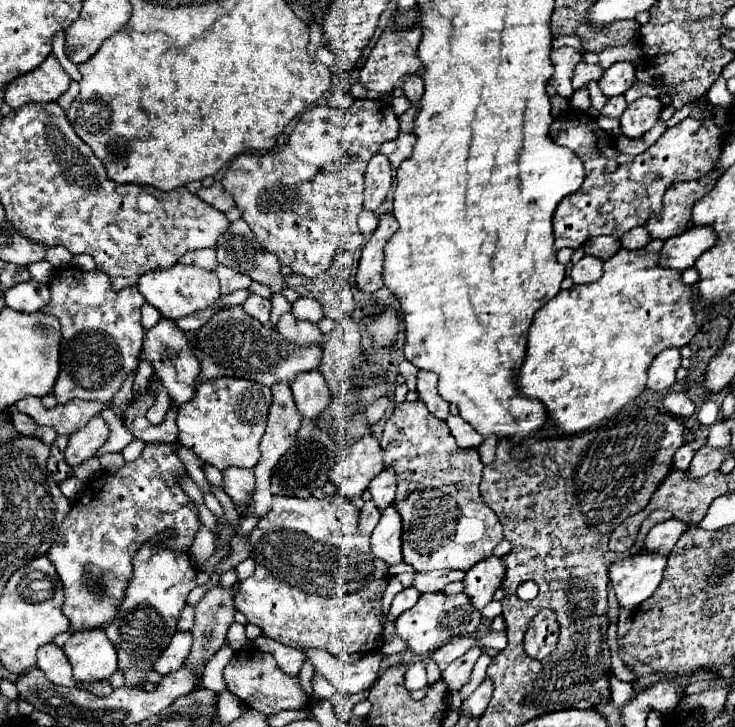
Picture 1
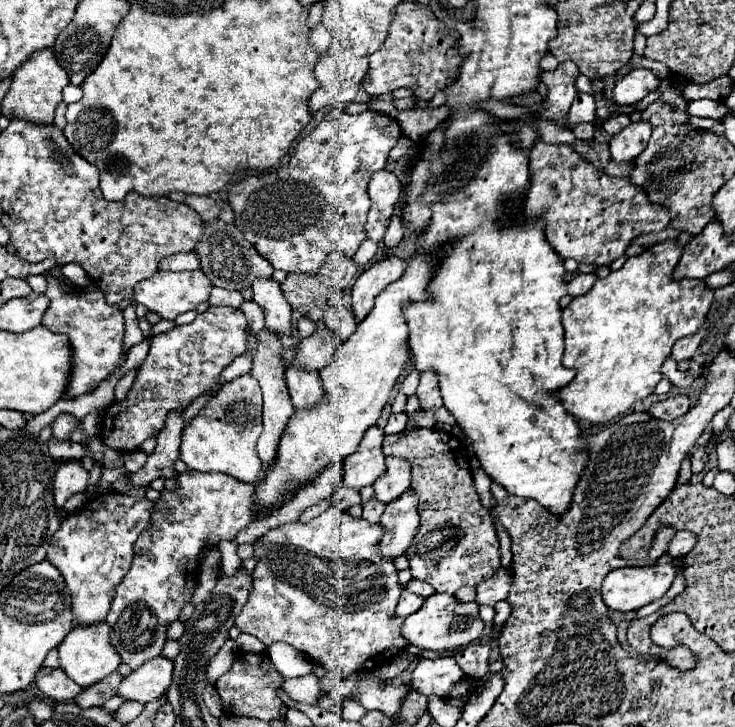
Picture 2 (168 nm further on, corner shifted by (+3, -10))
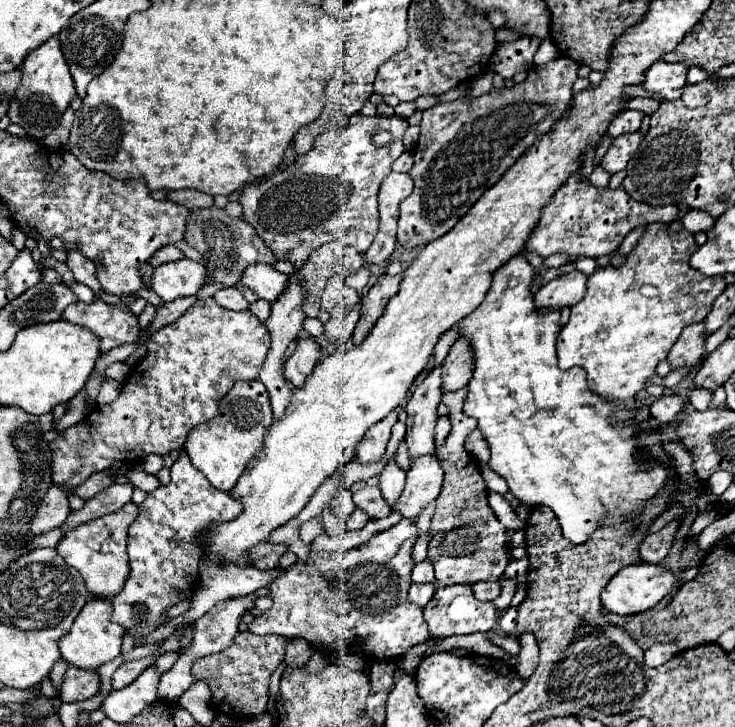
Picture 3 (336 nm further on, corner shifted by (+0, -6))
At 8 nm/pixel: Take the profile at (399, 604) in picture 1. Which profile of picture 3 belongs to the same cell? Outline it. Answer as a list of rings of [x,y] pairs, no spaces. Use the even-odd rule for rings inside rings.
[[[411,584],[411,588],[409,588],[409,600],[413,604],[417,604],[417,606],[423,608],[433,598],[435,590],[437,590],[435,584]]]

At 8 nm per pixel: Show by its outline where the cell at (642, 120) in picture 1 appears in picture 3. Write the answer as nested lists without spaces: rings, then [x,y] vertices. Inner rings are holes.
[[[631,132],[631,134],[621,134],[617,138],[613,138],[607,154],[603,156],[601,160],[601,166],[605,172],[609,174],[615,174],[615,172],[621,172],[625,170],[627,162],[633,158],[635,150],[639,148],[643,140],[643,134],[641,132]]]

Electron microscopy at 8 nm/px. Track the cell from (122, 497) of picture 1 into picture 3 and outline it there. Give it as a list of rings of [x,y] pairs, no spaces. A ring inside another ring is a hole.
[[[125,504],[121,510],[101,516],[101,518],[79,525],[79,528],[67,532],[63,540],[57,544],[57,552],[63,556],[63,560],[77,568],[87,584],[87,590],[93,598],[105,598],[111,600],[117,592],[121,592],[127,576],[129,576],[129,564],[127,564],[127,530],[131,522],[137,516],[135,504]]]

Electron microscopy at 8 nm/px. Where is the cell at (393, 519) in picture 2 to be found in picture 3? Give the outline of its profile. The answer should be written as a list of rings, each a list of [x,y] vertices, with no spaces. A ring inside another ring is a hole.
[[[435,454],[413,460],[411,470],[407,472],[405,490],[393,510],[401,512],[405,518],[417,518],[419,512],[439,496],[443,476],[445,472],[441,472],[441,464]]]

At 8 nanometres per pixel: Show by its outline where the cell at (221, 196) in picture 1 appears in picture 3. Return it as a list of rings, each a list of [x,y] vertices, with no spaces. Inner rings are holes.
[[[175,190],[175,192],[167,194],[167,200],[177,202],[177,204],[189,208],[189,210],[213,206],[213,196],[209,196],[205,192],[199,192],[199,190]]]

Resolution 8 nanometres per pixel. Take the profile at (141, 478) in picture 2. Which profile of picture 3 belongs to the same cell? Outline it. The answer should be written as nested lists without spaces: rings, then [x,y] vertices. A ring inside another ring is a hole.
[[[111,484],[109,488],[101,490],[91,500],[87,500],[81,510],[71,512],[67,516],[65,524],[61,526],[63,534],[71,532],[79,524],[85,524],[89,520],[101,518],[101,516],[105,516],[109,512],[115,512],[115,510],[123,508],[131,500],[131,494],[133,494],[133,484]]]

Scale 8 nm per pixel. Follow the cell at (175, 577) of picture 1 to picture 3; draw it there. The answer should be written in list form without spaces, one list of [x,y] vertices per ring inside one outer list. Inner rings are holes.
[[[185,450],[171,468],[171,482],[149,492],[139,506],[137,520],[129,528],[129,566],[131,574],[113,602],[111,620],[135,634],[135,642],[159,628],[163,612],[193,594],[197,584],[197,568],[201,558],[201,530],[213,522],[233,520],[241,512],[241,504],[227,492],[221,492],[193,468]]]

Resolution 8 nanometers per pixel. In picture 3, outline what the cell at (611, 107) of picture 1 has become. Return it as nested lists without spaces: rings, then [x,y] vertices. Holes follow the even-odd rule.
[[[625,110],[621,112],[609,126],[609,136],[611,138],[617,138],[621,134],[627,134],[627,132],[637,132],[639,126],[641,126],[641,120],[643,120],[643,112],[639,110]]]

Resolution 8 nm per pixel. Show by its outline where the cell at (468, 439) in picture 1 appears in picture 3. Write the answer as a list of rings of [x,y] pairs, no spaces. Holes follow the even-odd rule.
[[[489,492],[489,506],[493,508],[493,512],[497,514],[499,522],[501,522],[505,528],[521,528],[521,526],[523,526],[523,522],[517,518],[515,510],[511,508],[511,504],[509,504],[501,494]]]

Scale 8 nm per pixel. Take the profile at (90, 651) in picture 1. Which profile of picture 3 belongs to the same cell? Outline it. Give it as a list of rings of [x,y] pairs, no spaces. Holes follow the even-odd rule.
[[[91,598],[83,606],[83,610],[75,618],[71,630],[59,640],[61,656],[71,666],[77,666],[77,668],[83,668],[83,670],[97,670],[105,662],[109,662],[109,660],[113,660],[113,658],[119,656],[125,630],[119,624],[111,622],[111,610],[113,610],[113,606],[107,600],[93,600]]]

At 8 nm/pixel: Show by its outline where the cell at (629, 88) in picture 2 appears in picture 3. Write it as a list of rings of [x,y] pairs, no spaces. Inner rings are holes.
[[[657,60],[645,74],[643,88],[649,92],[659,92],[667,100],[679,100],[683,96],[683,88],[687,86],[689,66],[671,64],[665,60]]]

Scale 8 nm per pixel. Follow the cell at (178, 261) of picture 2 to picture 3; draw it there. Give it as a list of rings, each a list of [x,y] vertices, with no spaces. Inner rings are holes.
[[[163,246],[149,258],[149,264],[153,268],[157,268],[157,266],[161,266],[165,262],[173,262],[173,260],[181,260],[181,258],[185,258],[185,254],[181,250],[177,250],[175,246]]]

